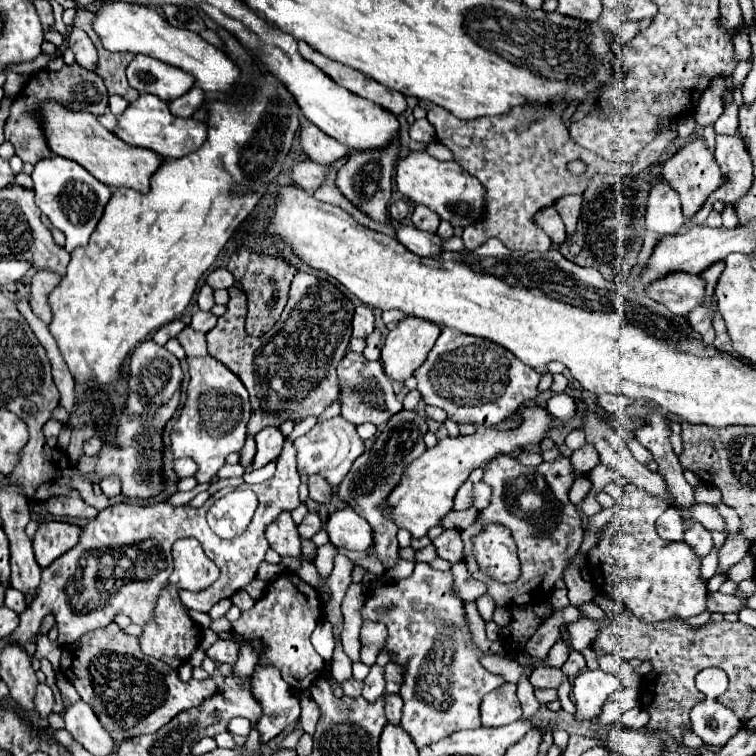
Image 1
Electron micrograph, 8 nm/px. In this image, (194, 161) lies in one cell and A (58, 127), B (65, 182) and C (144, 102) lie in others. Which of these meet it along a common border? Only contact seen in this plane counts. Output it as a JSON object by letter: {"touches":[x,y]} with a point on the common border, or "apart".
{"A":{"touches":[137,189]},"B":{"touches":[96,224]},"C":{"touches":[196,150]}}

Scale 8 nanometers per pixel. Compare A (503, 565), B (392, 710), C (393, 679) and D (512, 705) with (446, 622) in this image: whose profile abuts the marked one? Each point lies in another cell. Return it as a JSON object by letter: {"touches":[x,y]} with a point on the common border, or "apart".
{"A":"apart","B":{"touches":[401,706]},"C":{"touches":[401,674]},"D":{"touches":[483,697]}}

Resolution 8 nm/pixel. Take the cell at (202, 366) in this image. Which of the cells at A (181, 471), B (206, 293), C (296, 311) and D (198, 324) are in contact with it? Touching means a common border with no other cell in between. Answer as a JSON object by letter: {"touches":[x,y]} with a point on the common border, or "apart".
{"A":{"touches":[190,459]},"B":"apart","C":{"touches":[247,392]},"D":"apart"}

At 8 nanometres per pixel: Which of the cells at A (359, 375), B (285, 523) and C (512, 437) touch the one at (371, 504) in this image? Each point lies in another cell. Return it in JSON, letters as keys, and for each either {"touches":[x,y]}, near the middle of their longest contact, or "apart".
{"A":{"touches":[392,416]},"B":"apart","C":{"touches":[396,486]}}

